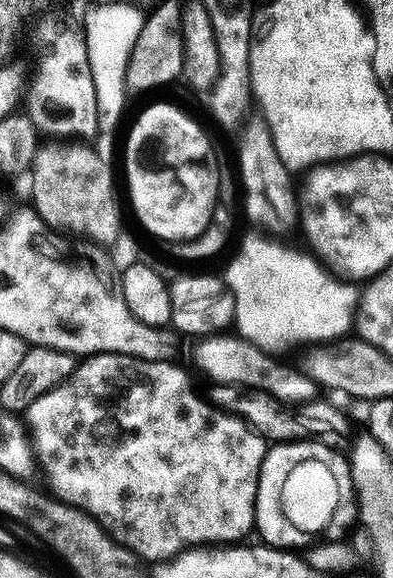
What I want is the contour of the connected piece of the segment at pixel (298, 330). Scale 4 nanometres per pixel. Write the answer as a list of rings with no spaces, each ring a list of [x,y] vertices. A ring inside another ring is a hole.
[[[261,235],[247,236],[223,272],[235,301],[236,334],[266,349],[297,341],[337,341],[348,336],[355,327],[358,288],[334,277],[312,254],[304,255],[293,247],[284,247],[284,242]]]

